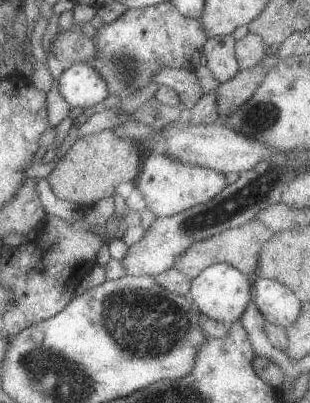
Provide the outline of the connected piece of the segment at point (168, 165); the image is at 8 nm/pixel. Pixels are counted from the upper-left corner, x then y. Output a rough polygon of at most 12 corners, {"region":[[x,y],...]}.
{"region":[[145,153],[136,187],[157,218],[216,198],[225,174]]}

